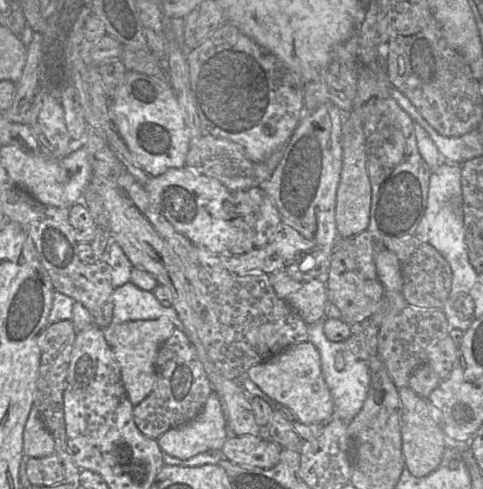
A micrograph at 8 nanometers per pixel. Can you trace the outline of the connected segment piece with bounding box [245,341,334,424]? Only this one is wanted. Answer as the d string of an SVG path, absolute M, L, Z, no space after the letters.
M310 341L289 346L252 366L245 376L272 400L291 410L302 424L325 424L334 416L334 402L322 374L320 353Z

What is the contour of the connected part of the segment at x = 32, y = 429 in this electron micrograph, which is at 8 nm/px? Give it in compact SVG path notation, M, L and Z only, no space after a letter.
M32 407L23 432L23 455L42 458L55 453L54 440L39 411Z

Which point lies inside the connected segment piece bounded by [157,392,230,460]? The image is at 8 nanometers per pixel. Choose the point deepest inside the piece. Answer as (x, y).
(208, 431)

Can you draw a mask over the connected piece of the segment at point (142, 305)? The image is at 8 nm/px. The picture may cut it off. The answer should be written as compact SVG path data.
M131 282L114 288L112 300L114 305L112 321L108 327L103 329L108 345L115 326L128 321L166 317L174 324L176 329L185 331L177 312L172 306L162 306L153 292L142 290Z

